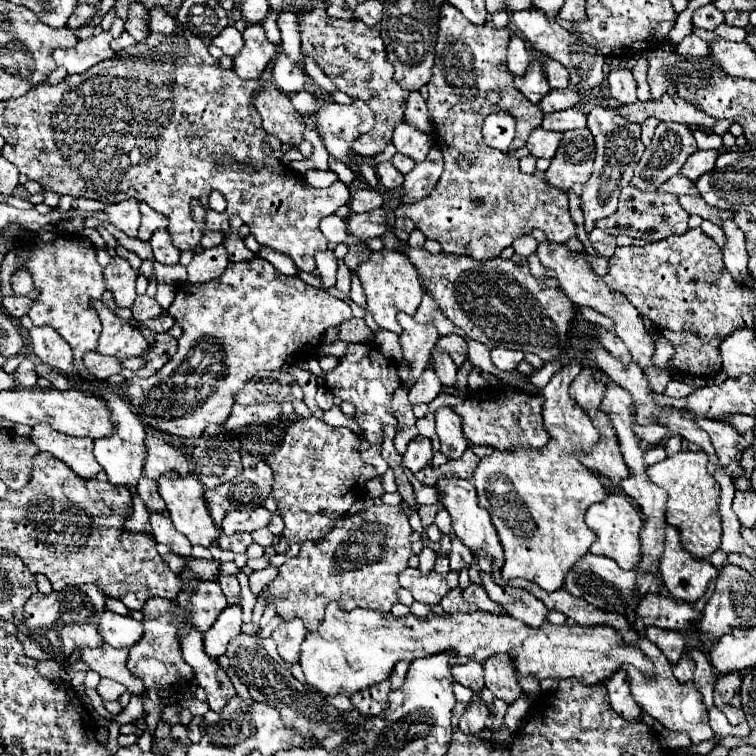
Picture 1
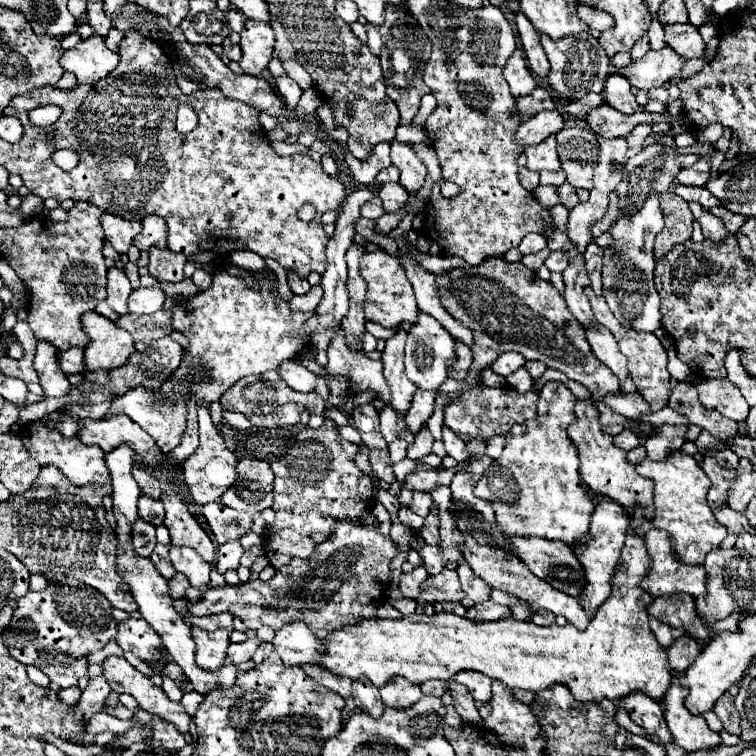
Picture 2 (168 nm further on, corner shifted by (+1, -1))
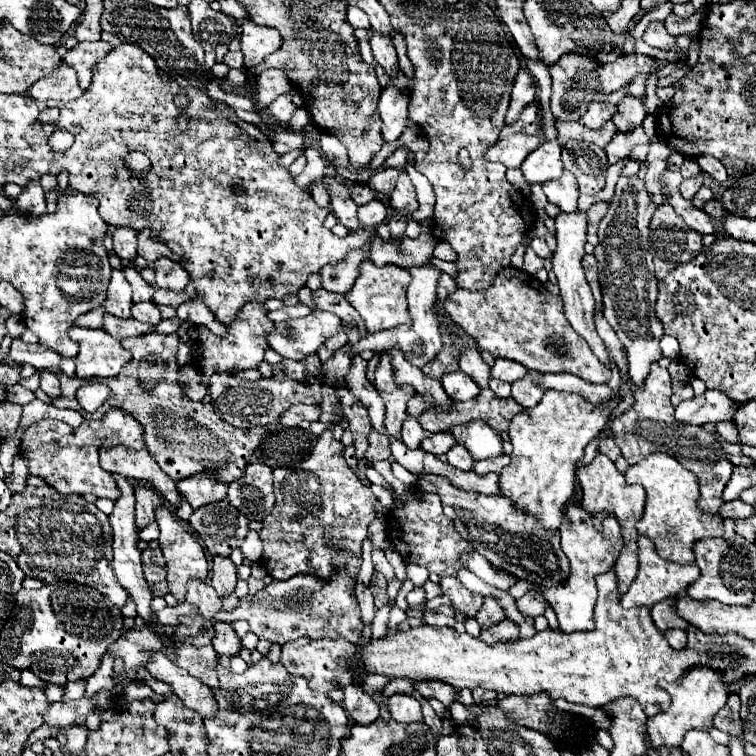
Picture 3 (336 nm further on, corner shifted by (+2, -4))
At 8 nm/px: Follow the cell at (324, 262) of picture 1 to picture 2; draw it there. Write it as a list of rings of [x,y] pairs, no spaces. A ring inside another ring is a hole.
[[[321,285],[313,287],[313,291],[307,295],[293,295],[293,299],[289,301],[291,311],[315,311],[317,305],[321,303],[321,297],[323,297]]]

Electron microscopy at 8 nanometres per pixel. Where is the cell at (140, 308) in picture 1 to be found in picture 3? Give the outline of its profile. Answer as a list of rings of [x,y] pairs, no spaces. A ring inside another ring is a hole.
[[[148,300],[148,302],[140,302],[132,306],[132,318],[140,322],[148,322],[148,324],[158,324],[162,316],[160,316],[158,306],[152,300]]]

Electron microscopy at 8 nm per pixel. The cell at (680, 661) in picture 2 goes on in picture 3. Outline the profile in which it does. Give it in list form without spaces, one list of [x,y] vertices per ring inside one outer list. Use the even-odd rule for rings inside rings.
[[[670,630],[664,634],[664,638],[668,640],[668,644],[674,648],[674,650],[682,650],[686,648],[686,632],[684,630]]]

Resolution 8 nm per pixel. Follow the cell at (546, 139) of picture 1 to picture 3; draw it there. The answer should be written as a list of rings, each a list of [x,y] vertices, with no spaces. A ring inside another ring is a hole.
[[[544,140],[534,152],[530,152],[530,156],[526,156],[526,160],[522,162],[520,170],[524,174],[524,178],[534,184],[534,182],[548,182],[548,180],[556,180],[562,176],[562,160],[560,160],[560,144],[558,140]]]

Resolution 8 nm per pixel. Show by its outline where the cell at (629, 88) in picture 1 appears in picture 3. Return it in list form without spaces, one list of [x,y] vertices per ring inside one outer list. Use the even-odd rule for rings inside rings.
[[[624,96],[620,102],[618,102],[618,110],[612,118],[612,122],[616,124],[616,128],[620,132],[628,132],[636,126],[642,124],[642,120],[646,118],[646,106],[642,100],[638,98],[632,98],[632,96]]]

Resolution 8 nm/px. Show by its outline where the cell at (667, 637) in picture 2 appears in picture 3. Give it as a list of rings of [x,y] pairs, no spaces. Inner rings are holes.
[[[674,598],[662,600],[662,602],[654,604],[652,610],[650,610],[650,616],[652,616],[652,620],[654,620],[654,624],[656,624],[656,628],[660,632],[666,632],[666,630],[672,630],[672,628],[680,628],[680,630],[688,628],[686,620],[674,616],[674,608],[672,606],[674,606]]]

